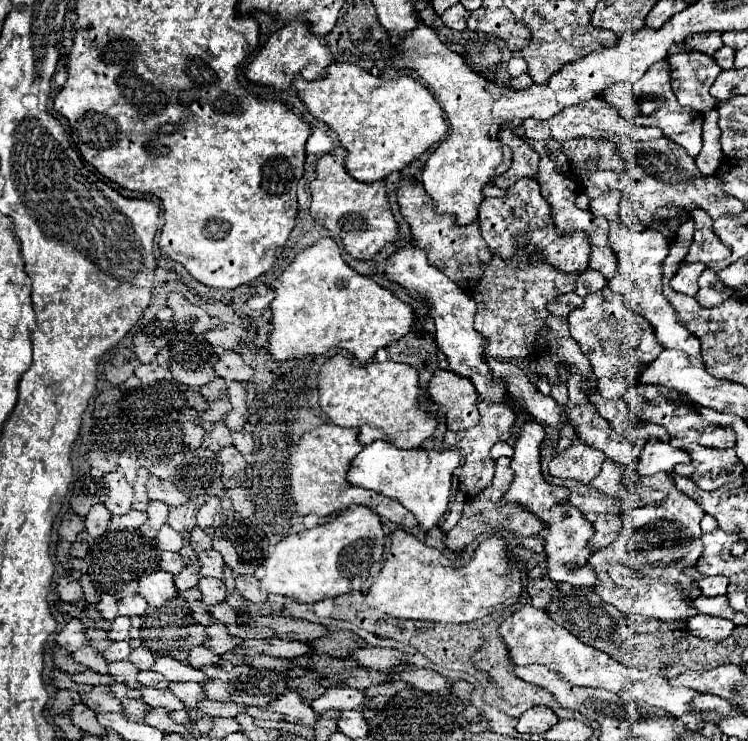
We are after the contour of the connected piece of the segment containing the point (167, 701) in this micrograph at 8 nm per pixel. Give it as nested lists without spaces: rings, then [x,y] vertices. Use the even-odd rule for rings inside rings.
[[[140,689],[140,701],[146,703],[148,707],[162,707],[166,711],[178,711],[184,709],[184,703],[180,699],[174,699],[174,695],[166,689]]]

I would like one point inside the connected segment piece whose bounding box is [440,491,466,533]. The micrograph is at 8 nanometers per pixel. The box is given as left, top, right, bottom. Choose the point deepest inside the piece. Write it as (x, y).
(455, 511)

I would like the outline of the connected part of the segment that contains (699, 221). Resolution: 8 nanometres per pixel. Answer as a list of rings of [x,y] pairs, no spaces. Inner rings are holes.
[[[692,211],[690,213],[694,223],[696,223],[696,233],[694,233],[694,241],[688,249],[688,255],[682,259],[680,265],[684,263],[712,263],[712,261],[720,261],[720,259],[728,259],[728,255],[732,253],[712,231],[712,217],[706,211]]]

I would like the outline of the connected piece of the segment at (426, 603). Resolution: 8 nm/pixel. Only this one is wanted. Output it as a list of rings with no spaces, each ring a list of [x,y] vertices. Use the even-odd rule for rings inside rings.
[[[396,529],[392,545],[384,555],[384,565],[366,595],[366,603],[394,619],[468,623],[518,603],[522,567],[510,561],[504,541],[498,537],[484,539],[464,567],[452,567],[446,555],[418,541],[414,535]]]

